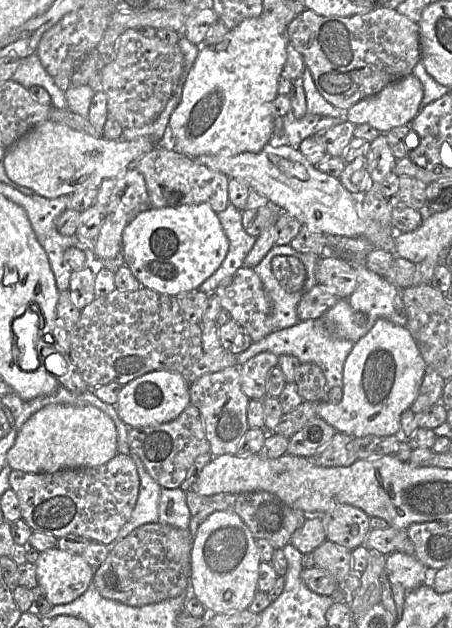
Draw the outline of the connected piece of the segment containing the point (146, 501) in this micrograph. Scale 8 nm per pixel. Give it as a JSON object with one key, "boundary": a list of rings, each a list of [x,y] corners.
{"boundary":[[[131,452],[130,457],[136,464],[140,478],[139,495],[129,520],[120,529],[116,539],[106,545],[109,546],[109,551],[138,527],[159,522],[159,499],[162,487],[150,476],[137,454]]]}

